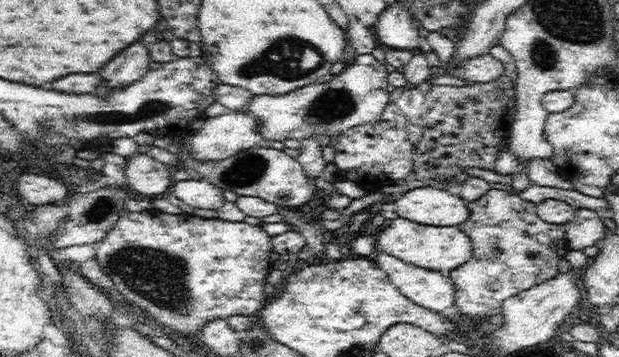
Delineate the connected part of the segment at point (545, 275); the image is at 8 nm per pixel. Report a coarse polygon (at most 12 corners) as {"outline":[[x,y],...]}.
{"outline":[[490,188],[459,227],[459,315],[485,320],[558,275],[565,226]]}

